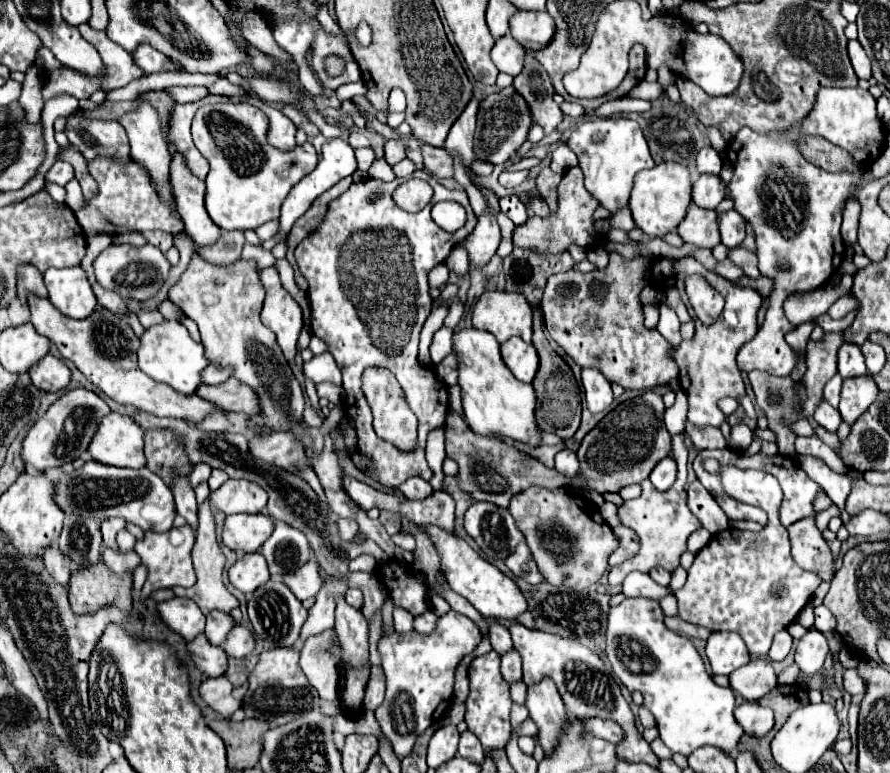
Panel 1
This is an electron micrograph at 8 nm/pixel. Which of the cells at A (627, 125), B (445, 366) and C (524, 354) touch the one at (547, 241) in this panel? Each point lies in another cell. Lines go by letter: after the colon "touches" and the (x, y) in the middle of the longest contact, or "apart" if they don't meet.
A: touches (586, 187)
B: apart
C: apart

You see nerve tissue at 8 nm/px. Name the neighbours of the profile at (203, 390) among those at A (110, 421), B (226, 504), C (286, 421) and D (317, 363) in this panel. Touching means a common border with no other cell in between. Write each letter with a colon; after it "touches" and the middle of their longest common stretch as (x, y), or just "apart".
A: apart
B: apart
C: touches (251, 389)
D: apart

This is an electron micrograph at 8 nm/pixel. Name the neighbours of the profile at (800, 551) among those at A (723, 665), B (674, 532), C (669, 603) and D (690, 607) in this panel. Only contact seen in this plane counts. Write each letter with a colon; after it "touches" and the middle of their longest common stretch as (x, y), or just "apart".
A: apart
B: apart
C: apart
D: touches (796, 562)

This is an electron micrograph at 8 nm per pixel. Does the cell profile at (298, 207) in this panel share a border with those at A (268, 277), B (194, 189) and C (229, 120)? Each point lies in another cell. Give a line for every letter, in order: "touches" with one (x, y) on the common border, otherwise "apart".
A: apart
B: apart
C: touches (296, 185)

